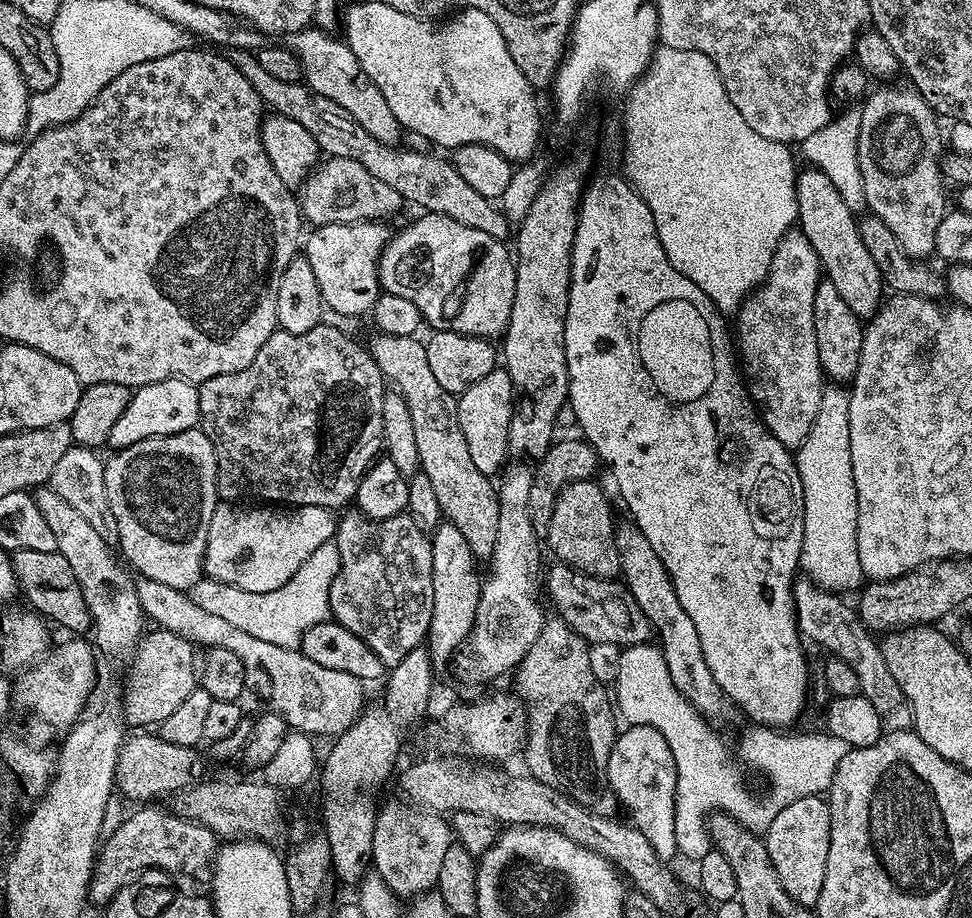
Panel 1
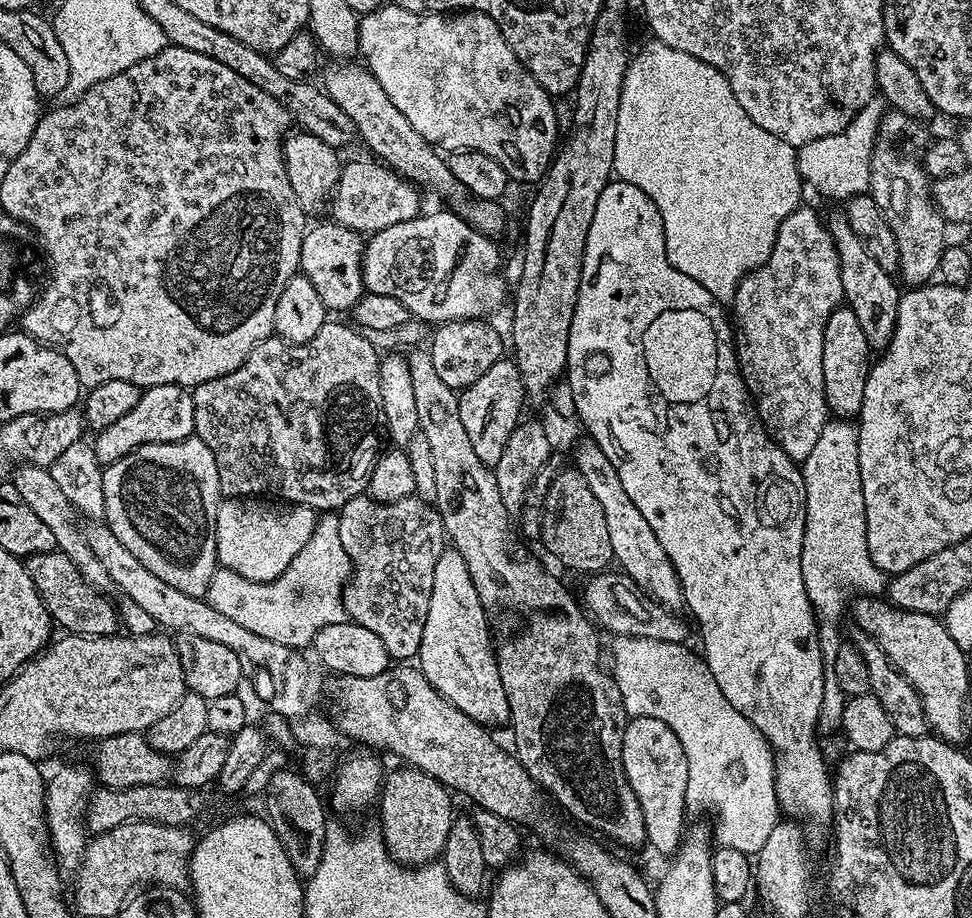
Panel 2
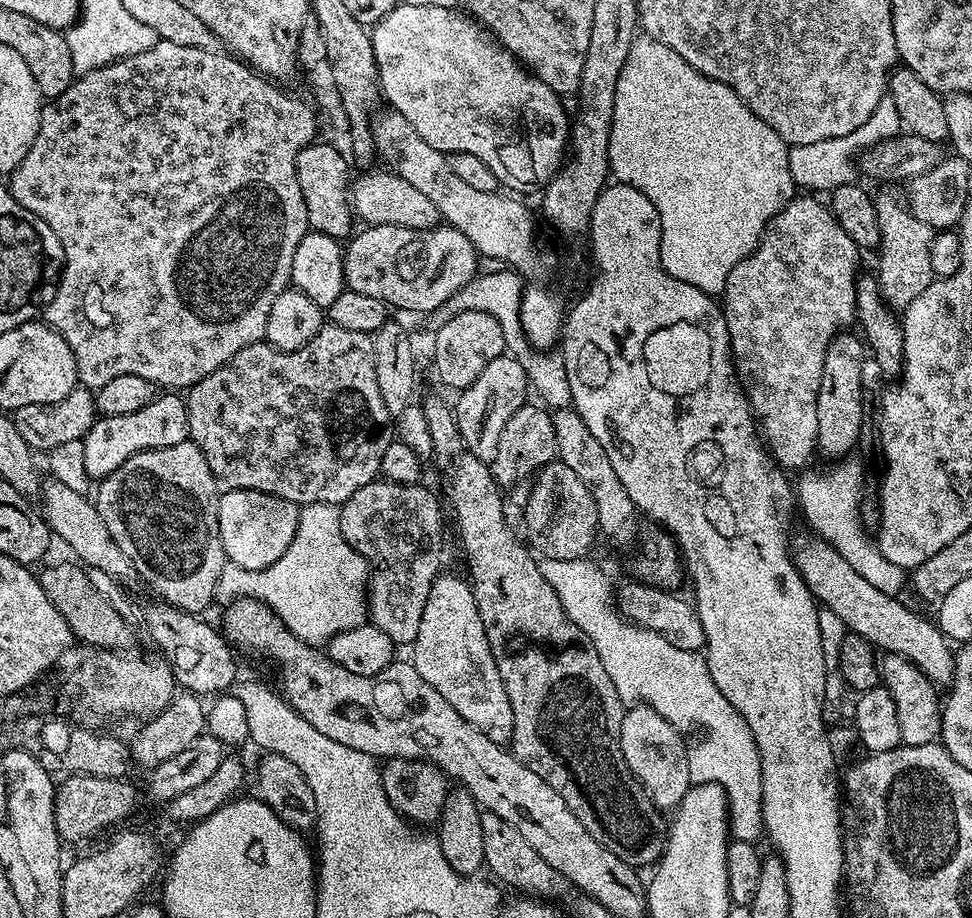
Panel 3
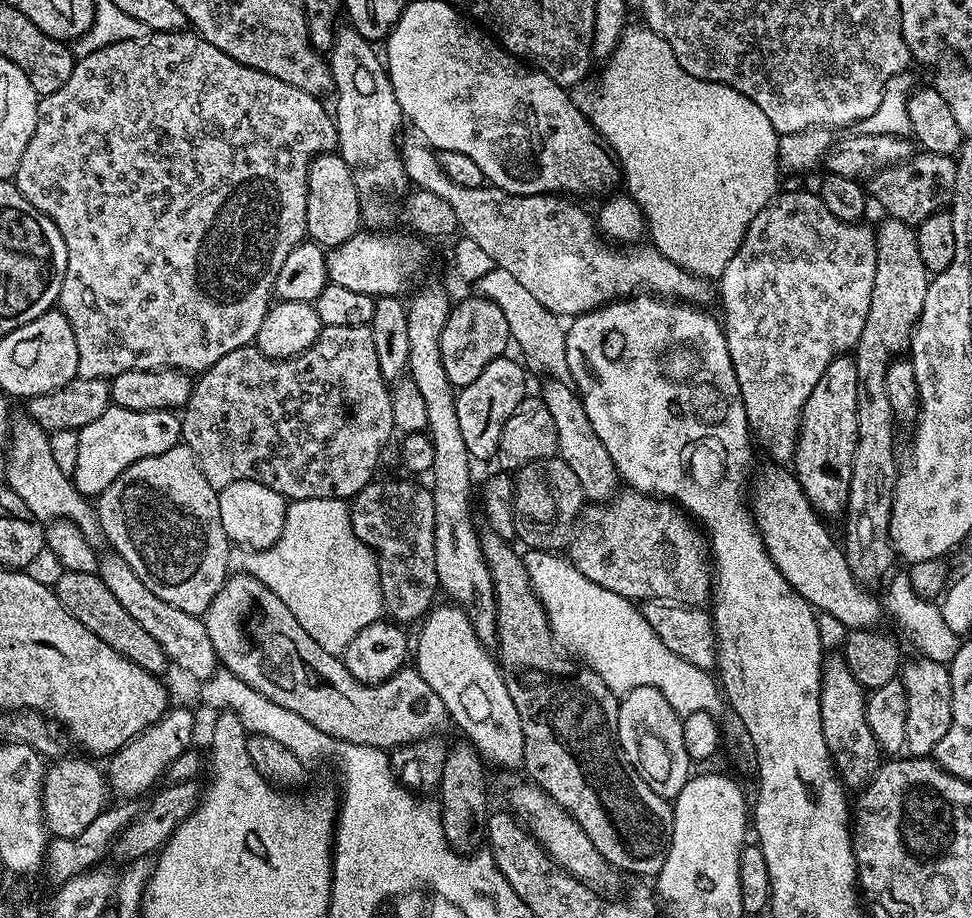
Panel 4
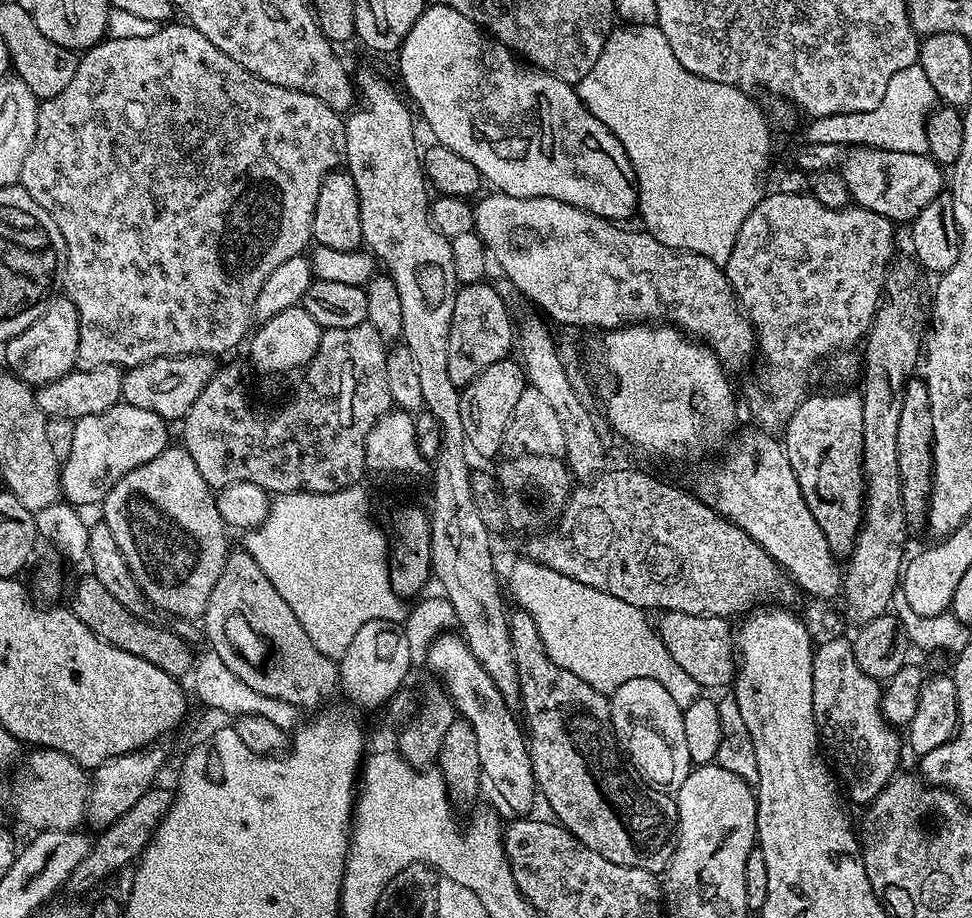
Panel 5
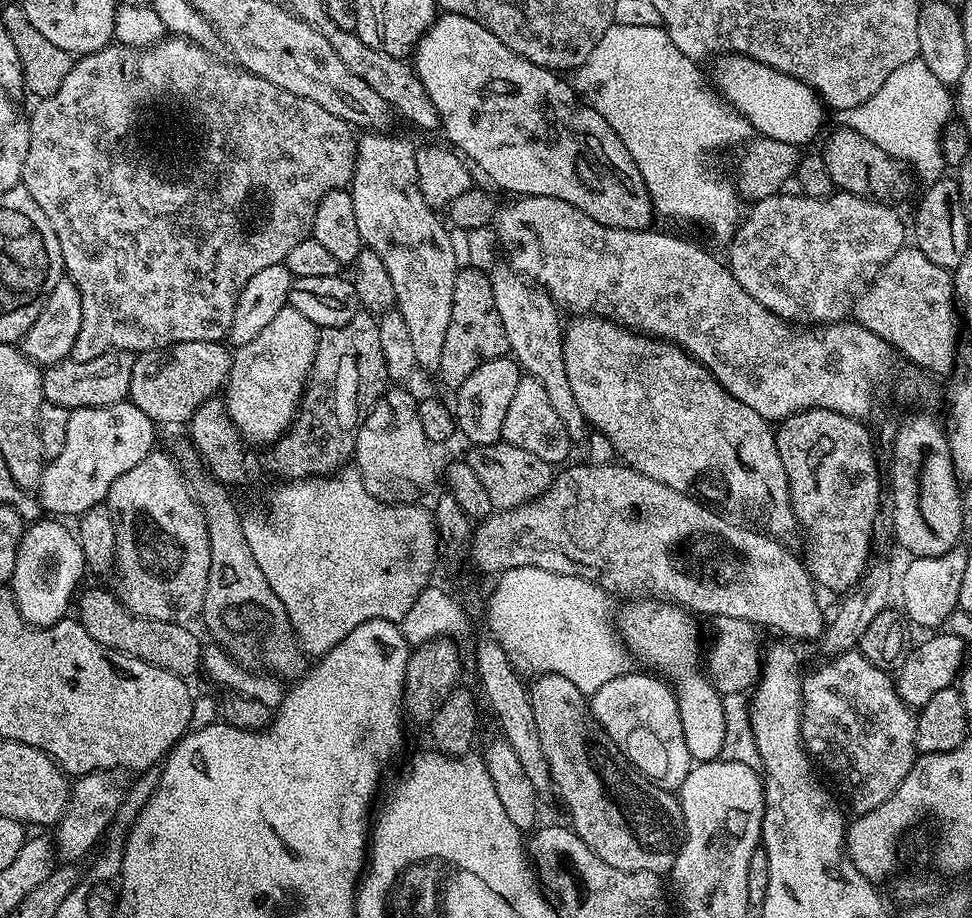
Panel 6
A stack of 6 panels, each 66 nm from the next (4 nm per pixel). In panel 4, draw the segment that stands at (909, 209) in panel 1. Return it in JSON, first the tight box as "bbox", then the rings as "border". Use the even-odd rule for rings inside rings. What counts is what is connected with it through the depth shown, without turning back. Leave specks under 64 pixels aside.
{"bbox":[842,218,930,582],"border":[[[888,218],[885,221],[881,228],[875,229],[876,265],[870,314],[866,326],[862,326],[862,338],[858,338],[854,349],[858,370],[858,442],[854,446],[846,509],[848,525],[844,528],[842,547],[850,570],[861,582],[876,580],[883,572],[893,571],[890,518],[900,468],[896,464],[898,418],[890,406],[890,394],[886,392],[886,370],[897,354],[911,349],[912,332],[922,314],[930,279],[918,250],[916,228],[901,220]]]}

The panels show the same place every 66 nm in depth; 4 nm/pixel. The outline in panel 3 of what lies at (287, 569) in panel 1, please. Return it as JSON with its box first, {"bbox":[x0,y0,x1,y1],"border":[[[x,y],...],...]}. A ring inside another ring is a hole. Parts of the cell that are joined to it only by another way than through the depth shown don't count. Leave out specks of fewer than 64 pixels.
{"bbox":[218,488,301,572],"border":[[[230,488],[220,493],[218,502],[218,530],[224,555],[235,567],[246,572],[269,568],[286,554],[300,525],[301,505],[291,504],[268,492]]]}

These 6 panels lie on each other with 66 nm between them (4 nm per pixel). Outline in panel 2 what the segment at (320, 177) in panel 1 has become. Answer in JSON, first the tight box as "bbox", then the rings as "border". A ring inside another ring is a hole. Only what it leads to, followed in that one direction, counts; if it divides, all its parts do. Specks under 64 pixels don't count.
{"bbox":[330,161,421,234],"border":[[[369,161],[345,163],[341,167],[339,182],[330,200],[331,219],[354,232],[371,234],[421,215],[419,189],[387,165]]]}

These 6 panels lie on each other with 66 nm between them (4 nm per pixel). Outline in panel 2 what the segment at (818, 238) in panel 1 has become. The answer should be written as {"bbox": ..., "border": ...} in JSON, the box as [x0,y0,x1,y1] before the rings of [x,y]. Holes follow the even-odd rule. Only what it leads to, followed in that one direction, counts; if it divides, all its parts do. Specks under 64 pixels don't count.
{"bbox":[826,214,902,350],"border":[[[836,214],[832,221],[830,219],[827,221],[826,227],[832,235],[832,241],[840,259],[844,304],[852,311],[854,318],[858,318],[858,326],[862,326],[862,334],[866,334],[869,349],[883,350],[887,348],[894,334],[898,302],[902,295],[901,289],[896,289],[897,281],[893,273],[882,270],[882,266],[878,266],[878,262],[870,258],[866,246],[860,241],[858,234],[850,230],[844,215]]]}

